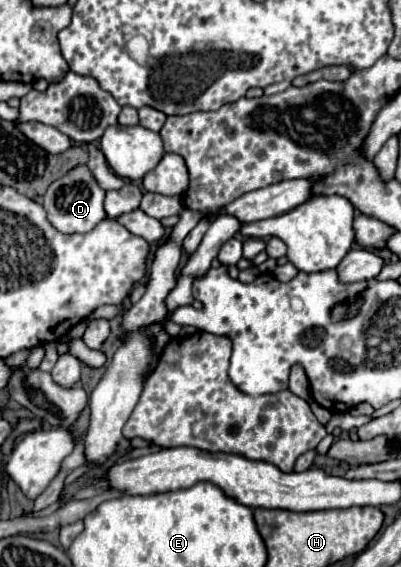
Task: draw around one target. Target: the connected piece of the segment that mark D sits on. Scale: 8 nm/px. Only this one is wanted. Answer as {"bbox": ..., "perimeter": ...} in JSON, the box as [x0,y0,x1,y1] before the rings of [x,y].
{"bbox":[44,165,106,233],"perimeter":[[[74,165],[66,175],[52,181],[44,195],[44,209],[48,213],[48,221],[62,233],[88,233],[102,219],[106,219],[104,195],[106,191],[96,183],[90,169],[86,165]]]}

